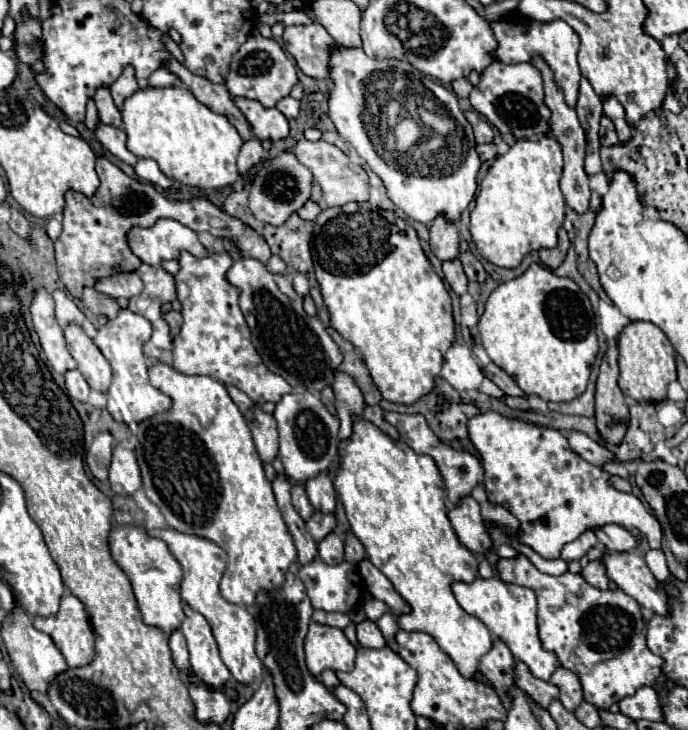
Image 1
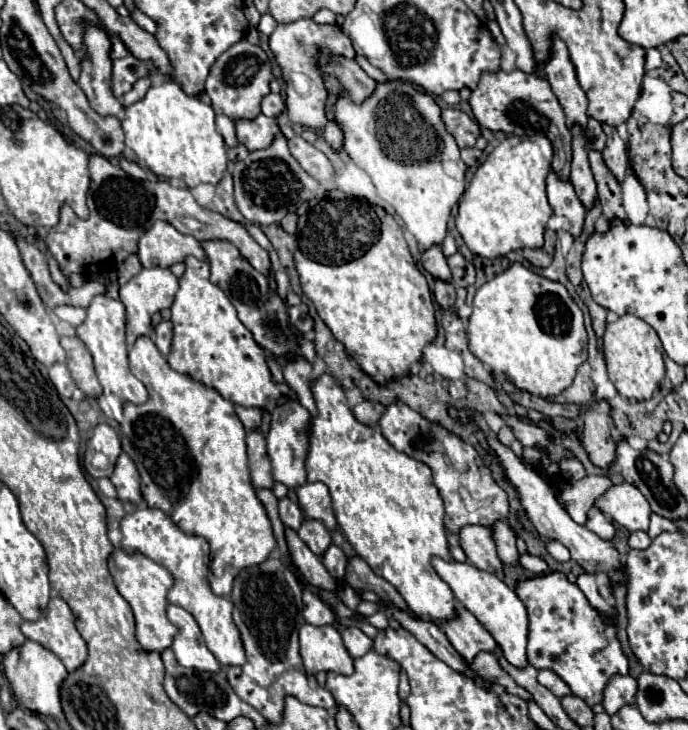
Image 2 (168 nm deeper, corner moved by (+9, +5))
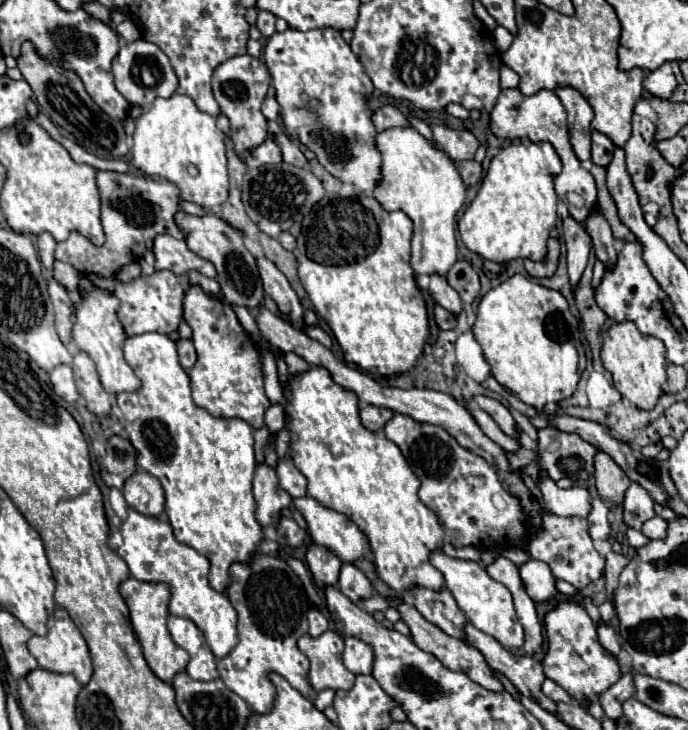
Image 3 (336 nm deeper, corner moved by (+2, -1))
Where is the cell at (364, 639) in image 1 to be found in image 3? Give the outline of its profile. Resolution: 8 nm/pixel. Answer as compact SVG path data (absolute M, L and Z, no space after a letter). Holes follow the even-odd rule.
M347 637L343 651L343 665L353 675L369 675L373 667L373 649L361 639Z

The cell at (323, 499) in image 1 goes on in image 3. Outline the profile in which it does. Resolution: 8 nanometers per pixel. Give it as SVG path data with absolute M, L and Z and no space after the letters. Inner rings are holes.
M309 495L307 497L301 497L301 499L293 499L293 505L305 517L307 527L309 527L309 533L313 537L313 543L315 545L321 545L321 547L327 547L343 563L351 563L353 565L355 561L359 561L359 559L363 559L365 555L371 553L369 539L363 535L363 531L359 531L359 527L351 519L347 519L347 515L323 507L317 499L313 499Z

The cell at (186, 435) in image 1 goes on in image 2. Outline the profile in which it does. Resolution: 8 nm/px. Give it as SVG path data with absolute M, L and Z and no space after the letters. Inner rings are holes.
M140 337L134 347L130 349L128 353L128 359L130 359L130 371L146 385L148 393L150 393L150 399L142 405L134 405L134 403L124 403L124 423L122 423L122 437L124 437L124 443L122 443L122 451L130 455L130 459L136 463L136 469L140 473L140 479L142 479L142 497L146 501L148 507L154 507L154 509L160 509L164 511L166 515L172 517L172 521L184 529L186 533L194 533L194 535L200 535L204 537L208 543L210 543L210 557L212 557L212 569L210 569L210 585L212 585L212 591L216 595L222 595L222 597L228 597L230 591L232 591L232 585L234 585L234 579L236 575L242 571L242 569L248 569L256 563L264 563L276 549L278 549L278 543L276 543L276 535L272 531L272 523L268 519L268 513L262 505L262 501L256 497L256 491L252 487L252 481L250 481L250 469L248 469L248 459L246 459L246 431L244 431L244 425L240 423L236 411L234 411L234 403L220 397L220 393L216 393L216 389L208 389L206 385L200 385L200 381L196 381L194 377L188 377L184 373L176 373L174 369L170 369L170 365L166 363L166 359L160 355L160 351L156 349L154 341L150 337Z

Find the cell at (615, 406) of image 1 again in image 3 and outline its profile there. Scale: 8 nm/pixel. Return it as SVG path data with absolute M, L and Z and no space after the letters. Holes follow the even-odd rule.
M597 453L595 457L595 485L599 497L609 503L609 505L621 505L623 495L631 481L627 479L625 471L607 455L607 453Z

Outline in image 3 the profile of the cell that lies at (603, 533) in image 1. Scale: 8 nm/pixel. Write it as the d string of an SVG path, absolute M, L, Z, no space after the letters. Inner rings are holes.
M595 497L591 499L591 515L587 515L587 521L589 521L589 535L591 539L607 539L609 535L609 521L607 521L607 505Z

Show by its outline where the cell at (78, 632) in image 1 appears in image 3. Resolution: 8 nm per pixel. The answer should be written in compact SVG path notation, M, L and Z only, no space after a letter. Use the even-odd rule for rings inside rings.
M57 607L47 621L47 635L45 637L31 637L27 641L27 649L31 651L31 655L37 659L39 667L43 667L45 671L55 671L55 673L71 673L75 675L75 679L79 679L81 685L87 685L91 675L93 675L93 667L91 667L91 657L89 657L89 649L87 643L83 639L83 635L79 633L79 629L75 627L75 623L71 621L69 613L61 607Z

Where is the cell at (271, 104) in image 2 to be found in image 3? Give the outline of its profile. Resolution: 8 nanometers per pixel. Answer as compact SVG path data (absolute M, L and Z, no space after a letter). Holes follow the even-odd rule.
M269 95L269 97L263 101L261 111L263 111L263 115L265 115L267 119L275 121L275 119L279 117L279 103L277 103L277 99L275 99L273 95Z

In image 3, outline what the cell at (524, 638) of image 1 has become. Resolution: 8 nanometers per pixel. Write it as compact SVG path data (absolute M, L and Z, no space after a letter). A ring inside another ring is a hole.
M431 551L429 561L435 569L439 569L443 573L445 587L451 591L459 609L469 619L469 623L473 623L483 633L495 637L503 647L507 647L511 651L519 651L519 647L523 645L525 635L523 635L523 627L517 619L515 607L513 607L513 597L507 591L507 587L493 581L477 561L455 559L455 557L449 557L441 551Z

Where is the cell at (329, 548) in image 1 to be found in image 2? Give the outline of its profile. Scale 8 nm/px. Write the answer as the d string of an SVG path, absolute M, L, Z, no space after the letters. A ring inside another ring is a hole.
M330 545L324 555L322 555L322 563L328 569L328 573L332 573L332 577L336 577L338 581L344 581L344 567L346 567L346 555L342 553L340 547Z

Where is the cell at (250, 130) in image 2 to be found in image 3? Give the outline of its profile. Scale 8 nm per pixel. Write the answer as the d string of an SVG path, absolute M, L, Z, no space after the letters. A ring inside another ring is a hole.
M271 139L263 141L257 149L249 151L249 153L245 155L245 163L247 163L247 167L275 165L275 163L281 163L281 161L283 161L283 159L281 159L281 151L279 151L279 147L277 147Z

